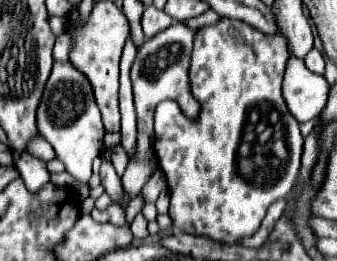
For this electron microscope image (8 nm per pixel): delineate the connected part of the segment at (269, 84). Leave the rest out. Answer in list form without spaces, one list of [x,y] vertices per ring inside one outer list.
[[[222,17],[222,23],[214,27],[198,31],[190,83],[192,95],[200,103],[200,115],[198,119],[188,119],[176,101],[162,101],[156,107],[154,123],[154,151],[170,187],[170,219],[176,229],[190,231],[192,235],[210,235],[216,241],[234,245],[244,235],[258,231],[266,209],[292,191],[304,139],[298,121],[282,97],[282,79],[290,59],[286,45],[286,37],[280,33],[266,35],[244,21],[228,17]]]

